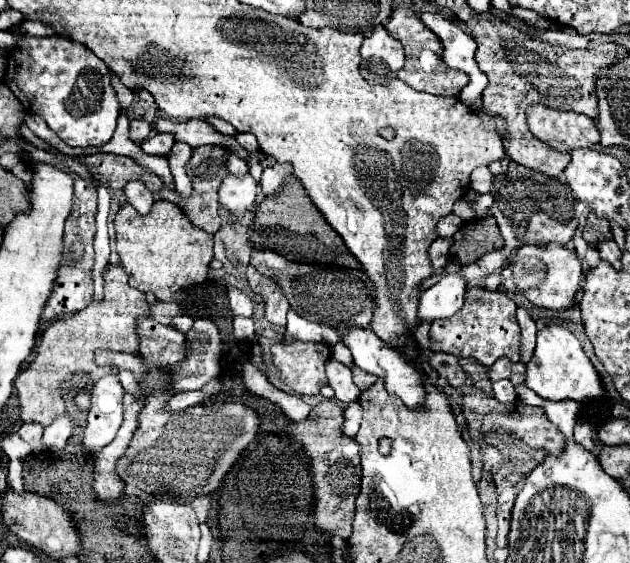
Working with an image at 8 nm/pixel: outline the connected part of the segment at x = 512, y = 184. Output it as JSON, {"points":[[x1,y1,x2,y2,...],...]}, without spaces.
{"points":[[508,163,508,169,496,177,494,181,494,205,492,215,500,227,500,233,504,237,504,247,462,265,460,275,464,281,482,281,484,277,500,271,507,264,512,251,526,243,562,243,568,245,574,239,578,219,588,209,586,203,582,203,574,191,570,191,566,181,526,171,524,167,518,167,516,163]]}

